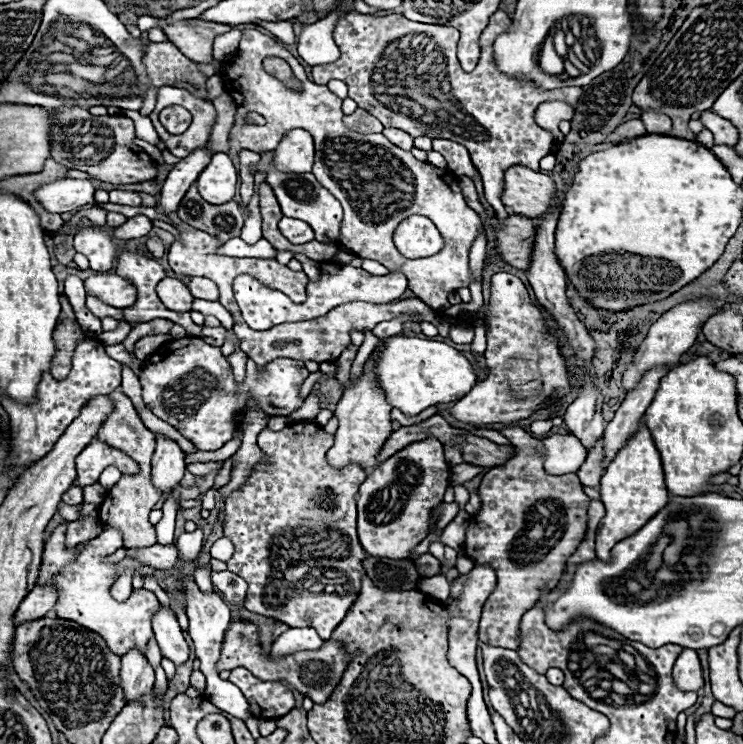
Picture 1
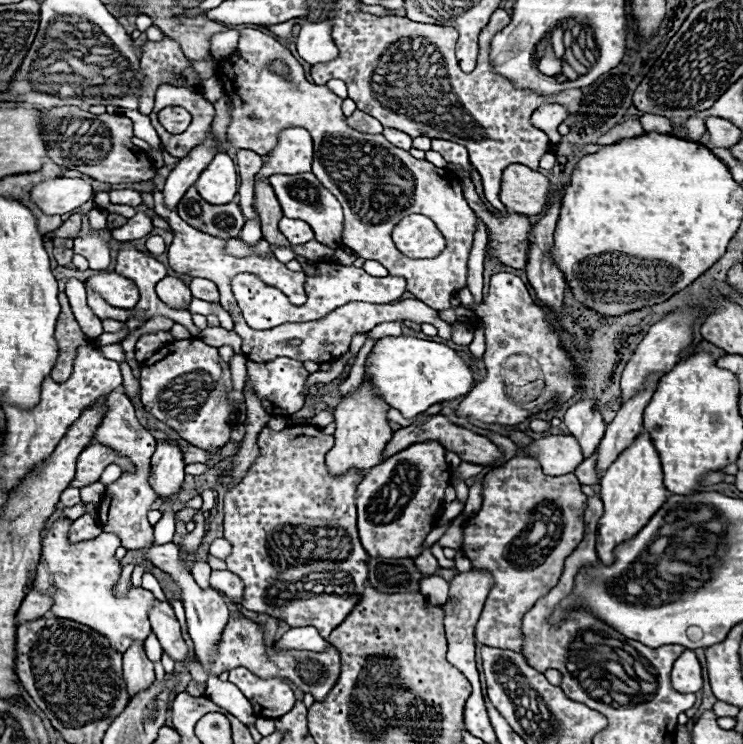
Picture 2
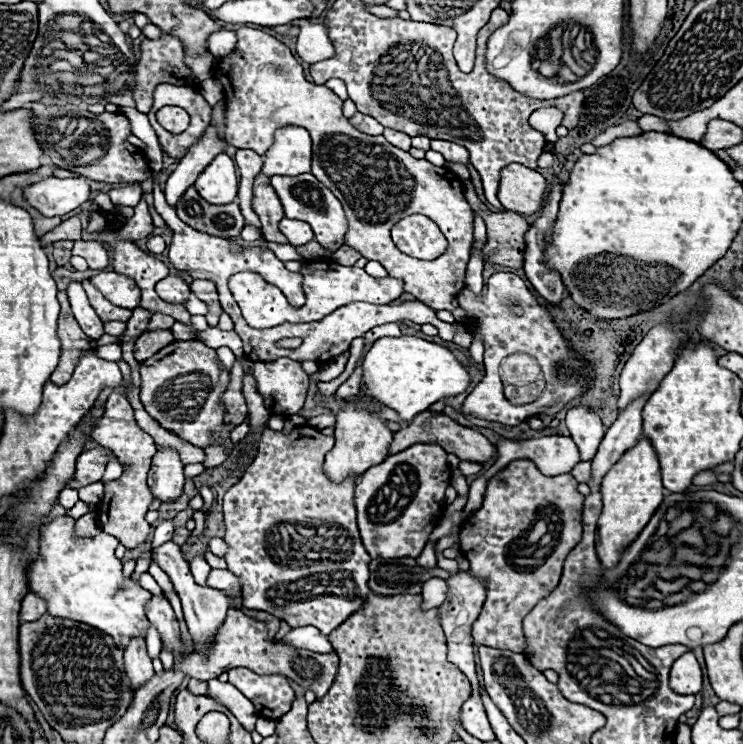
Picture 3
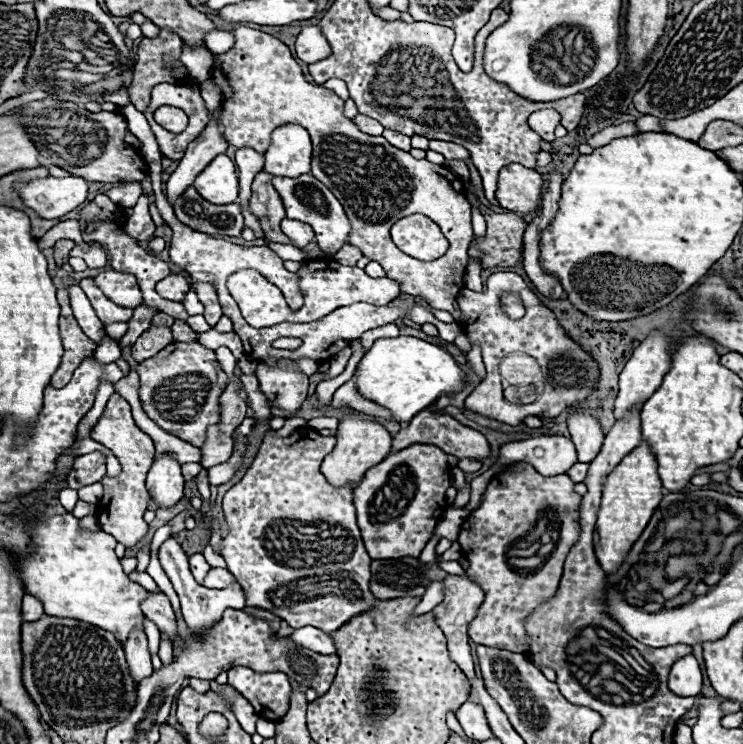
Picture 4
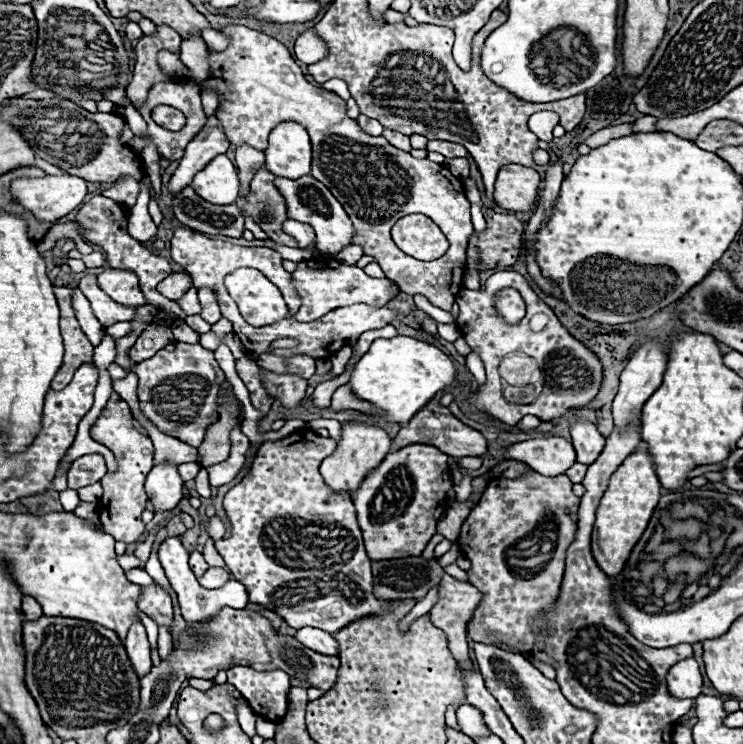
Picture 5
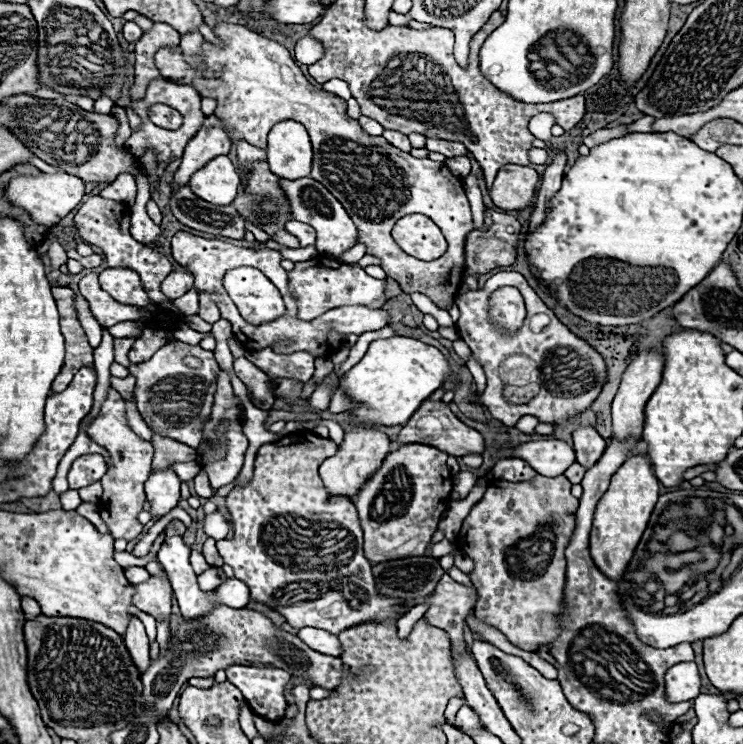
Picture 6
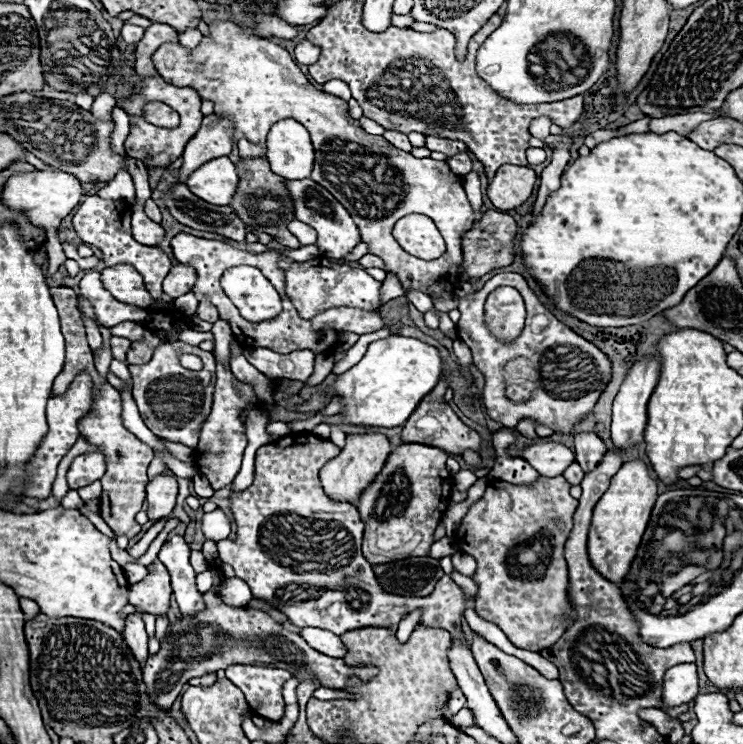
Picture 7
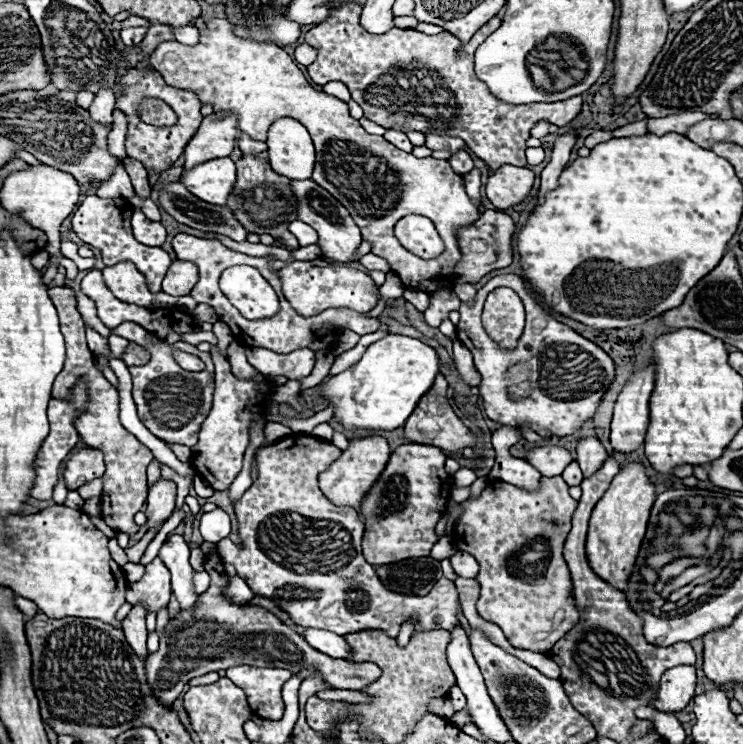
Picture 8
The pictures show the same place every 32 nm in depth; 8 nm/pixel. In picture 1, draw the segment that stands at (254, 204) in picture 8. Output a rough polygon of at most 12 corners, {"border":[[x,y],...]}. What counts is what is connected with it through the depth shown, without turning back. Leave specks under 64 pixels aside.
{"border":[[260,184],[264,236],[278,250],[296,250],[278,230],[282,212],[274,192]]}

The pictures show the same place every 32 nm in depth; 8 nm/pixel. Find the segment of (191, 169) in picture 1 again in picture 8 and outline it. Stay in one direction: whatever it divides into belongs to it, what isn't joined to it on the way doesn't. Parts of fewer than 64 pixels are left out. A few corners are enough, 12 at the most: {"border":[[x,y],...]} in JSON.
{"border":[[210,114],[184,150],[184,172],[230,156],[234,114]]}

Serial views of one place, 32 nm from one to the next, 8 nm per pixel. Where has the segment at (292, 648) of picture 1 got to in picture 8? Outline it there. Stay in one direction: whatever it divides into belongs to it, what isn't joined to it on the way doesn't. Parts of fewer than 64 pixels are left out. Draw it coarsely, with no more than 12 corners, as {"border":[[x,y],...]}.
{"border":[[306,628],[312,648],[332,658],[348,658],[350,648],[334,632]]}

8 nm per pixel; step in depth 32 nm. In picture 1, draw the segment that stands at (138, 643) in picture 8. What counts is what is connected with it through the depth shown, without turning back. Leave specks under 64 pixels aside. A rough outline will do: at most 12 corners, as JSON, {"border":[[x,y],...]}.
{"border":[[138,650],[122,656],[126,704],[154,688],[154,670]]}

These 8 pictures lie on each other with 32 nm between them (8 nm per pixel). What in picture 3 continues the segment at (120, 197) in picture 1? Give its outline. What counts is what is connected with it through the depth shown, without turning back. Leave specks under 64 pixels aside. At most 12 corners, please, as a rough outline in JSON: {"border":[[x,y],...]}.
{"border":[[140,188],[110,190],[110,200],[136,206],[142,200]]}

